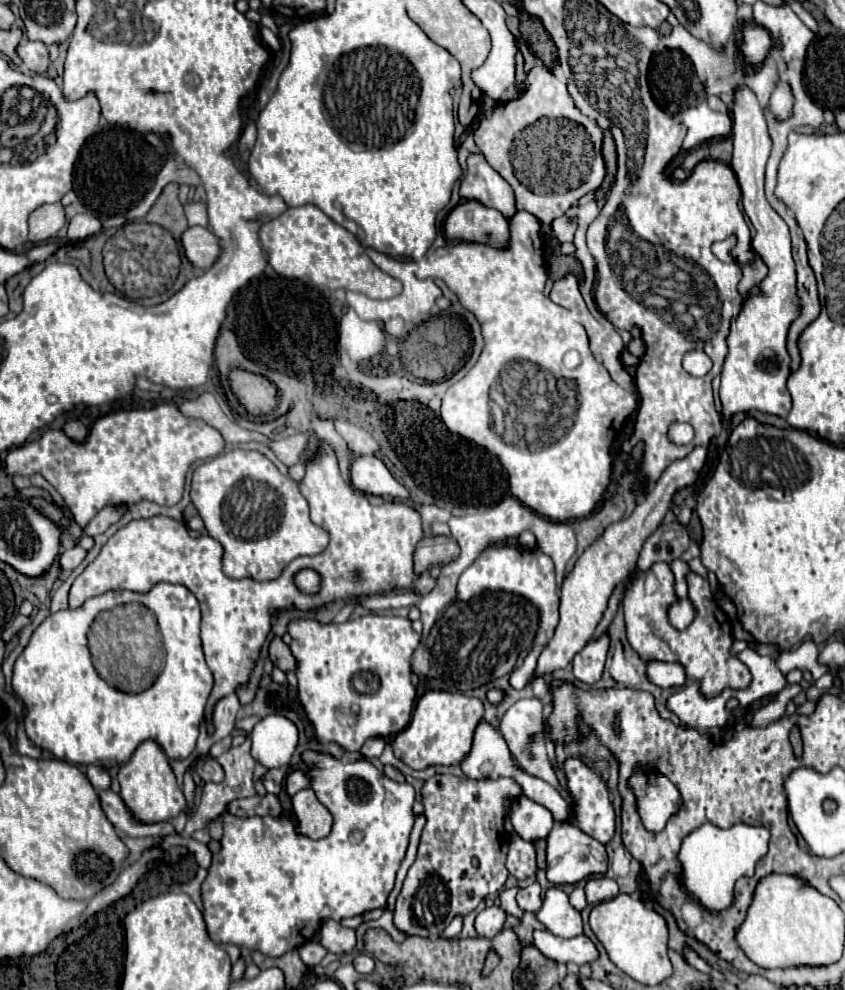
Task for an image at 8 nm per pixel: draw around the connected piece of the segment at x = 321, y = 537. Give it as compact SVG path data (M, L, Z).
M231 450L201 464L193 472L191 502L197 508L199 516L203 518L207 534L215 538L225 550L223 572L235 580L241 578L253 578L257 582L275 580L291 560L295 560L297 556L317 556L329 544L329 534L321 526L315 526L311 522L309 506L299 490L299 484L283 476L275 468L275 464L269 462L261 452Z

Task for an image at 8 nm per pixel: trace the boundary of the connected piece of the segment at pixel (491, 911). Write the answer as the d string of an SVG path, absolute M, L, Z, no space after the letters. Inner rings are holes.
M489 906L475 918L475 930L479 938L495 938L503 930L505 912L499 906Z

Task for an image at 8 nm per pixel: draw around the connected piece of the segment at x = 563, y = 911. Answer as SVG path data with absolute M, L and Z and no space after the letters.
M553 886L545 892L543 906L537 912L537 920L555 936L573 938L583 934L581 914L569 904L567 894Z

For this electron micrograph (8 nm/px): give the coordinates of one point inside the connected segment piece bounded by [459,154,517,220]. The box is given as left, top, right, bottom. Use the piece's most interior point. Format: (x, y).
(483, 184)

